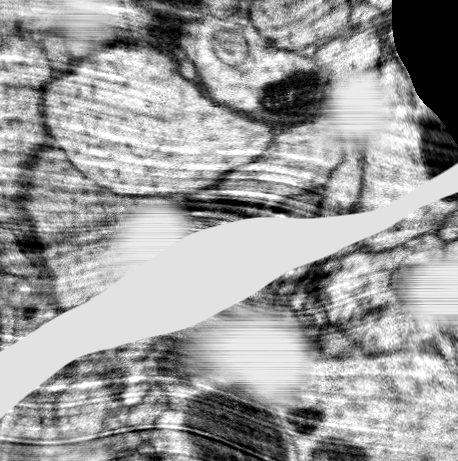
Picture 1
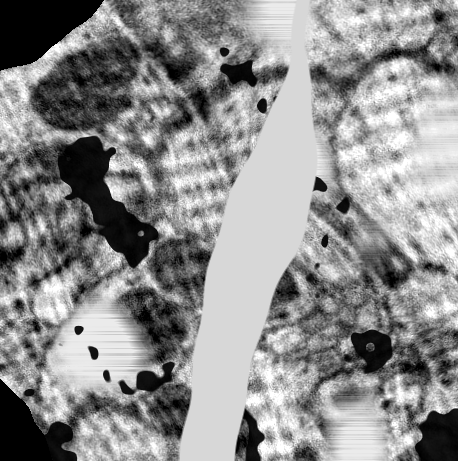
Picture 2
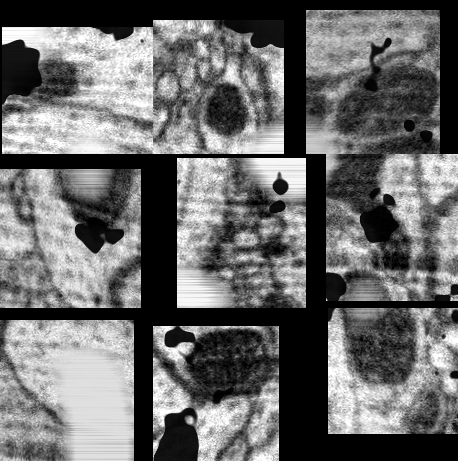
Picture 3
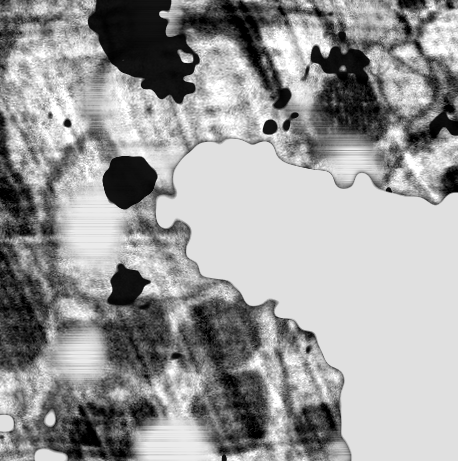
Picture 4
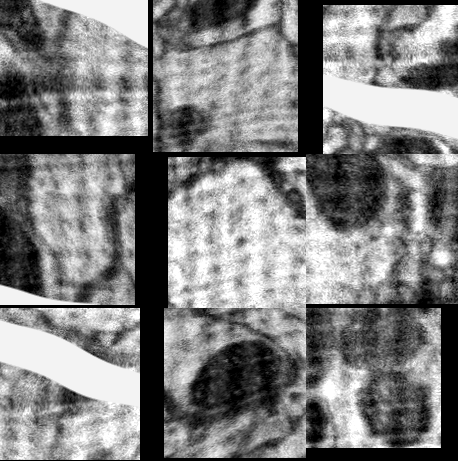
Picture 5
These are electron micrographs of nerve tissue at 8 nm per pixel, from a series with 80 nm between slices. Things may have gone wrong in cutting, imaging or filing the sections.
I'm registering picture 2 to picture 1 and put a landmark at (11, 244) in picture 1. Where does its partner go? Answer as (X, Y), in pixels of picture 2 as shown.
(196, 87)

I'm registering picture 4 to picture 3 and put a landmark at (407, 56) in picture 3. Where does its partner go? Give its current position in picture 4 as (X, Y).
(218, 287)

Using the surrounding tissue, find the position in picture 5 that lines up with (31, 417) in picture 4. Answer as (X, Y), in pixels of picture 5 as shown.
(366, 279)

